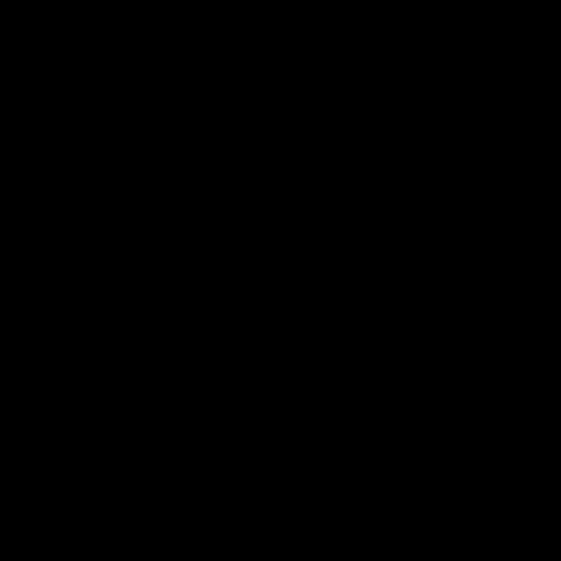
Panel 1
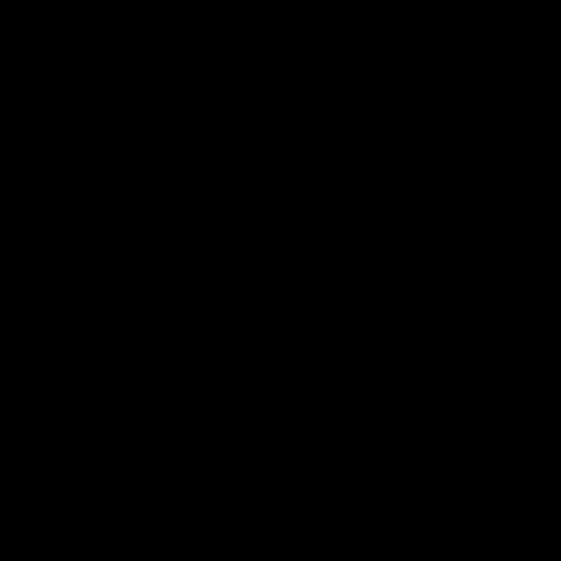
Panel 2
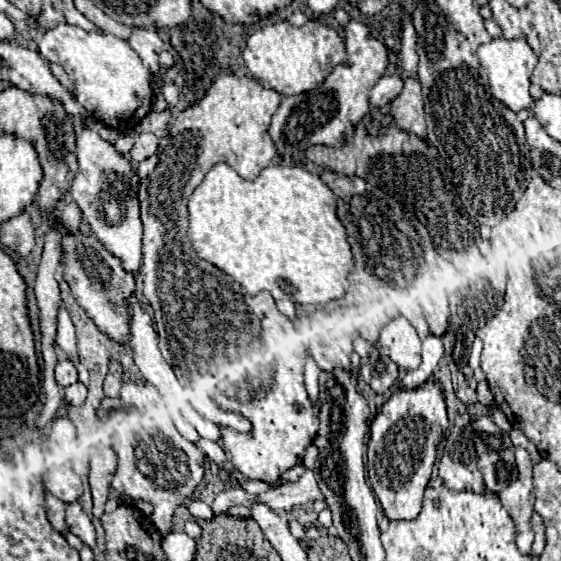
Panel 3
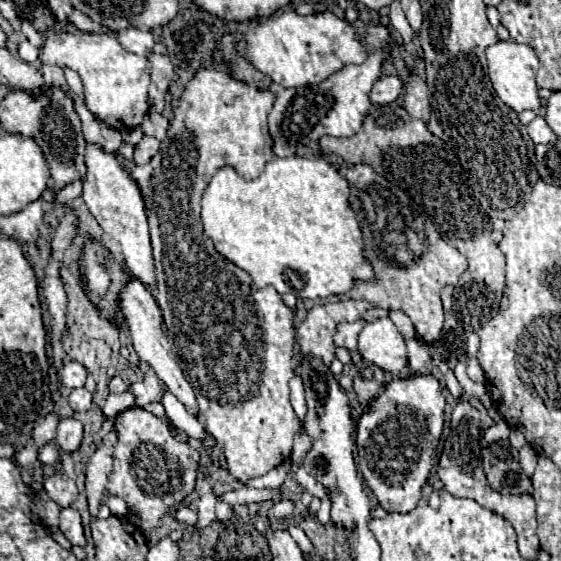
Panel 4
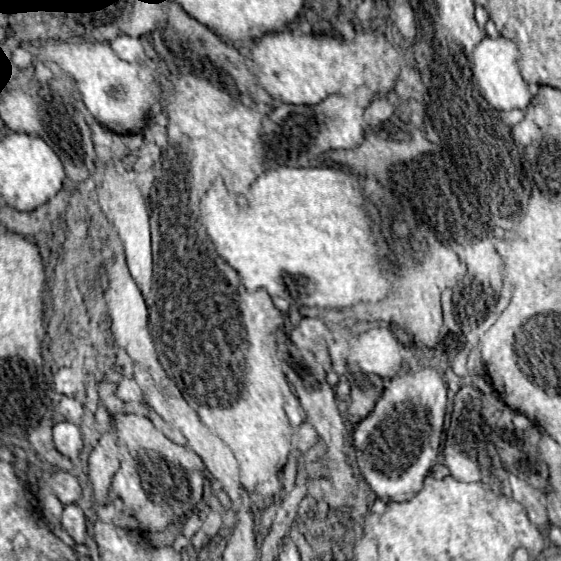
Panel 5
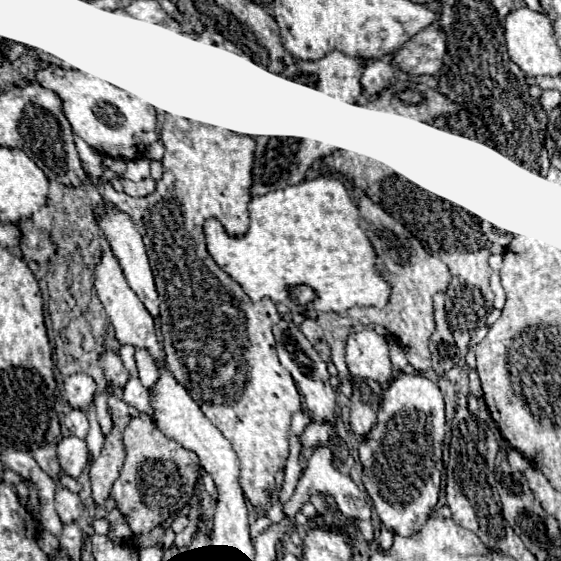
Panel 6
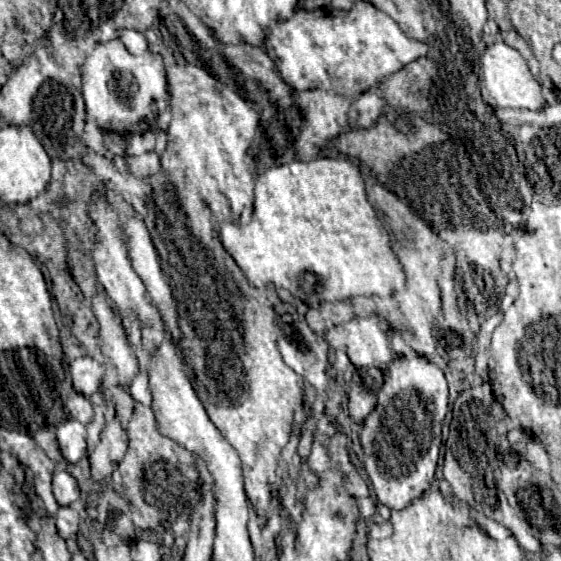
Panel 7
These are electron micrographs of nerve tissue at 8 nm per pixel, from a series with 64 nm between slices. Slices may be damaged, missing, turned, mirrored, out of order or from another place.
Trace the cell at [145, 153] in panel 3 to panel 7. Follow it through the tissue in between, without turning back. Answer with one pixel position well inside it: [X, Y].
[144, 166]

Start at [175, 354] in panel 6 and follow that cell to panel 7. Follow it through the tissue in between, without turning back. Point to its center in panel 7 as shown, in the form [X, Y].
[229, 346]

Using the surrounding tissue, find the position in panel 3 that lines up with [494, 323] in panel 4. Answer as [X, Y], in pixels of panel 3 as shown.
[498, 321]

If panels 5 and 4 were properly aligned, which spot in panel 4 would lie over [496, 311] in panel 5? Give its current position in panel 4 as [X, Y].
[499, 310]

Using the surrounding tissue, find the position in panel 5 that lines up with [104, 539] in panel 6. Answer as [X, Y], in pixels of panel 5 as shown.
[107, 527]

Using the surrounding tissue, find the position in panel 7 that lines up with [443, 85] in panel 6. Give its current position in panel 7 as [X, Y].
[430, 115]

